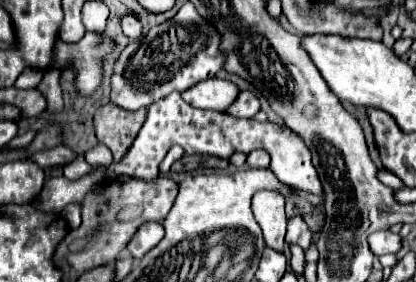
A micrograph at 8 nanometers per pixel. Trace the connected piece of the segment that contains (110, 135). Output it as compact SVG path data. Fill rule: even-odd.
M106 104L96 110L94 114L94 130L100 144L108 146L114 162L120 160L128 148L132 146L136 134L140 132L140 126L146 118L146 108L140 108L136 112L126 112L120 106Z

